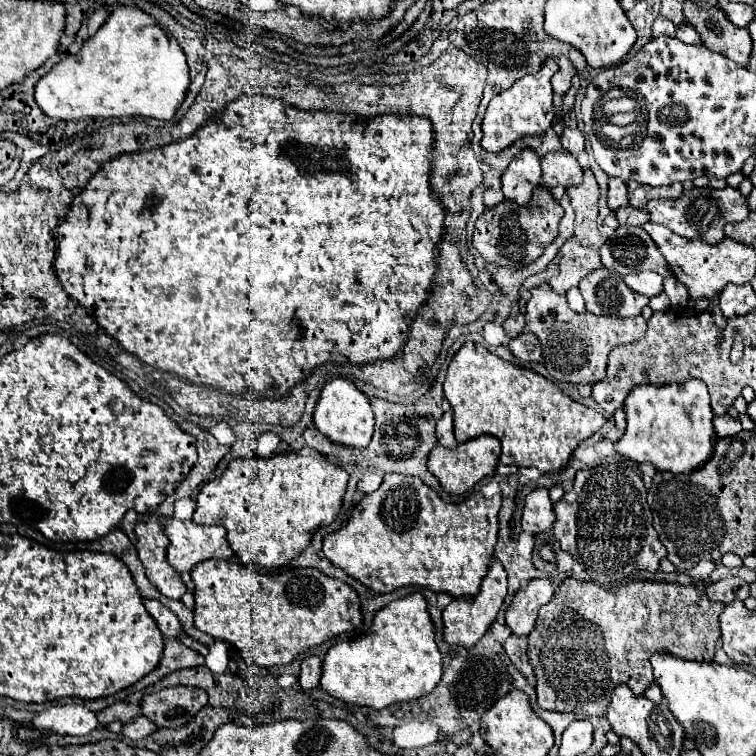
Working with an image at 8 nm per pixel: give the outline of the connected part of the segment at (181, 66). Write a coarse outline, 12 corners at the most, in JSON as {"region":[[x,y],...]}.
{"region":[[120,5],[36,83],[66,121],[172,119],[186,57],[148,13]]}

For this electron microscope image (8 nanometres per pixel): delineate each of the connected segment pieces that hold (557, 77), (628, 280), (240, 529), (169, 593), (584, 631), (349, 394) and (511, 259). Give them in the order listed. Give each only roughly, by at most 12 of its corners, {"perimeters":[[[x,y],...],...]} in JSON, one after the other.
{"perimeters":[[[568,57],[558,59],[552,77],[554,93],[564,95],[576,69]],[[652,271],[626,275],[636,293],[656,297],[664,291],[662,277]],[[308,447],[242,457],[192,521],[284,567],[338,517],[348,473]],[[130,509],[122,531],[146,577],[166,597],[184,585],[166,561],[168,537],[156,513]],[[572,577],[528,635],[538,705],[602,717],[650,653],[712,661],[694,585]],[[338,377],[324,385],[314,425],[330,441],[366,447],[368,397]],[[544,185],[476,219],[488,263],[522,269],[558,233],[562,205]]]}

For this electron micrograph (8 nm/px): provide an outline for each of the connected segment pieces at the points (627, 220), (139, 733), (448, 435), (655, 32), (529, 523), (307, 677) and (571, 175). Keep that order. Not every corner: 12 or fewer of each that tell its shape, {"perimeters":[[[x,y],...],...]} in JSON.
{"perimeters":[[[630,205],[616,209],[620,225],[644,225],[650,219],[646,209]],[[134,717],[122,729],[130,739],[144,739],[158,729],[148,717]],[[446,411],[436,425],[438,443],[456,447],[452,411]],[[658,17],[652,27],[652,37],[676,35],[674,23]],[[548,489],[526,497],[522,531],[550,531],[556,513]],[[312,655],[302,661],[300,685],[320,685],[322,659]],[[564,151],[542,157],[542,183],[582,183],[582,167]]]}

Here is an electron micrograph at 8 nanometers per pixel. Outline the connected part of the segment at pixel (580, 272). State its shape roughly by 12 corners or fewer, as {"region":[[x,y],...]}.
{"region":[[576,237],[562,245],[560,275],[548,285],[556,293],[578,287],[602,267],[600,253]]}

